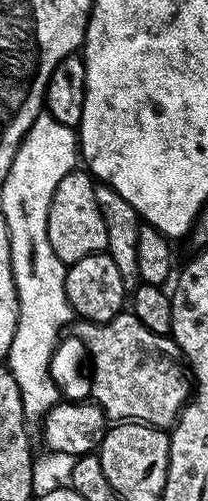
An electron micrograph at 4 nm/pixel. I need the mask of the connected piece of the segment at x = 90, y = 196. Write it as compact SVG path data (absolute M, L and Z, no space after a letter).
M76 167L71 170L61 183L57 183L57 191L53 191L53 199L49 203L49 223L47 234L49 243L53 243L53 251L57 259L61 259L64 265L77 263L77 259L85 259L85 255L104 252L107 248L107 236L105 235L105 219L101 219L101 211L97 207L97 195L95 194L96 182L90 173Z

